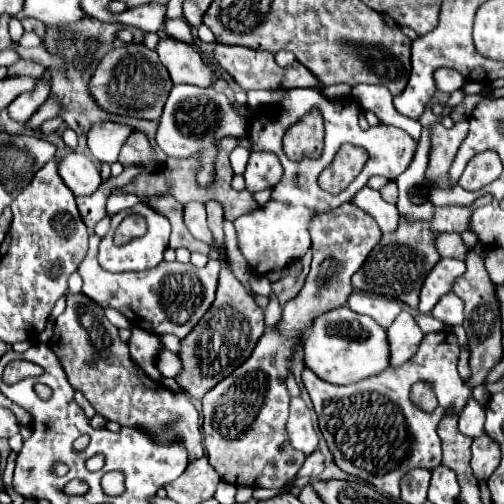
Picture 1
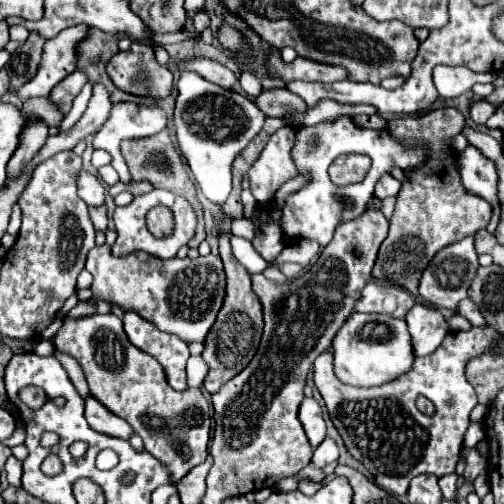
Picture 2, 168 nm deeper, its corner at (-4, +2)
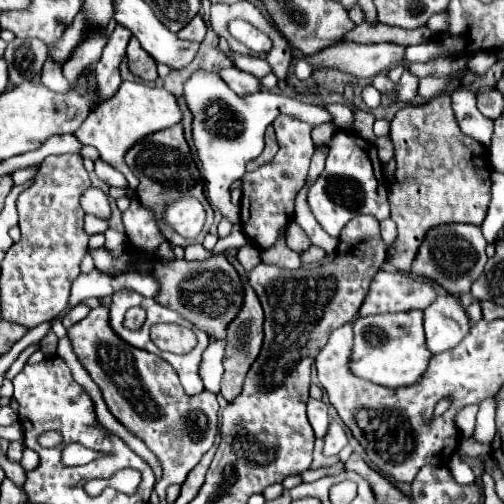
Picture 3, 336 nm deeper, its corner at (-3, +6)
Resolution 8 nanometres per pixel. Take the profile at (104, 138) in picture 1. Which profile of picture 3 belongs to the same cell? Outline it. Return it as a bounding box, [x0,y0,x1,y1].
[73,81,183,189]

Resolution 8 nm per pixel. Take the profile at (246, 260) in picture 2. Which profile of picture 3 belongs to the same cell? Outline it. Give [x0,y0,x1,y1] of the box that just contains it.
[185,71,332,223]

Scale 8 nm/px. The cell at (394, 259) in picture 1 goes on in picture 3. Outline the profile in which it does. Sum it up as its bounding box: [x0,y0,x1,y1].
[389,87,493,271]

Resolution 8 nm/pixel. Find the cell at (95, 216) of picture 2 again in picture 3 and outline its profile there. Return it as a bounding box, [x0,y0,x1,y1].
[85,217,107,235]

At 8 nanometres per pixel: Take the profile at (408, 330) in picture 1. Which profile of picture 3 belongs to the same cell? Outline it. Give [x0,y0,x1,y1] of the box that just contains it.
[425,293,471,353]

